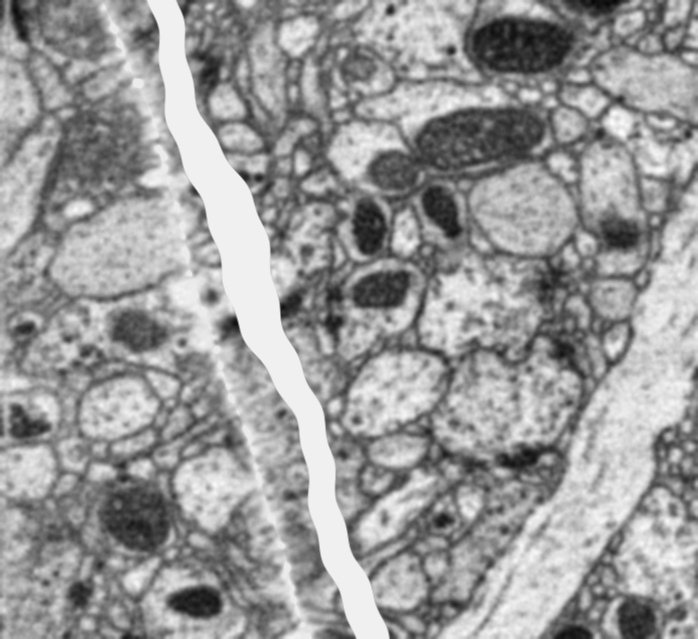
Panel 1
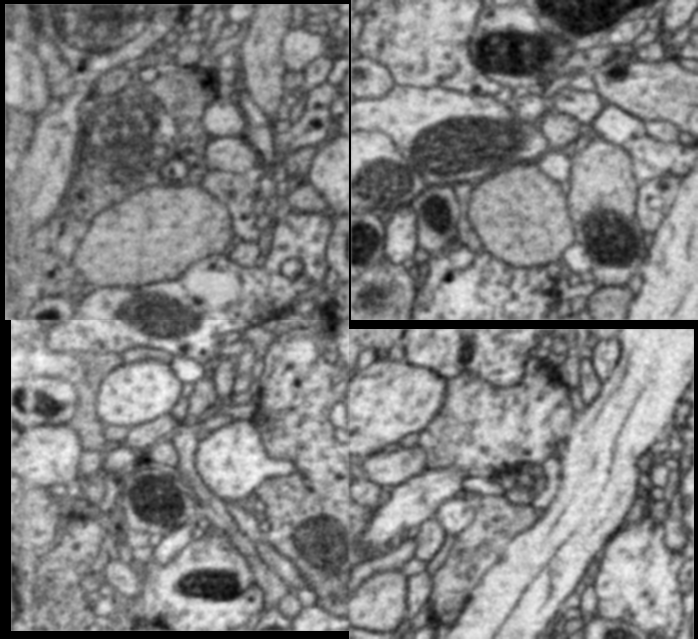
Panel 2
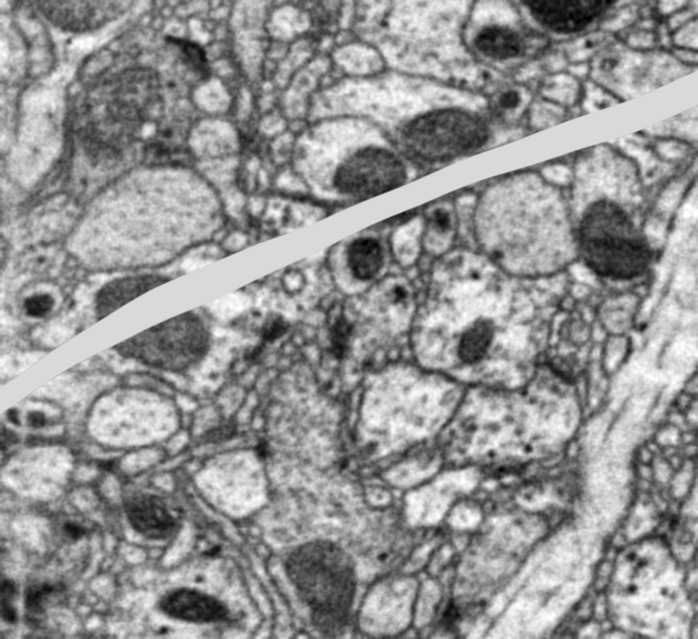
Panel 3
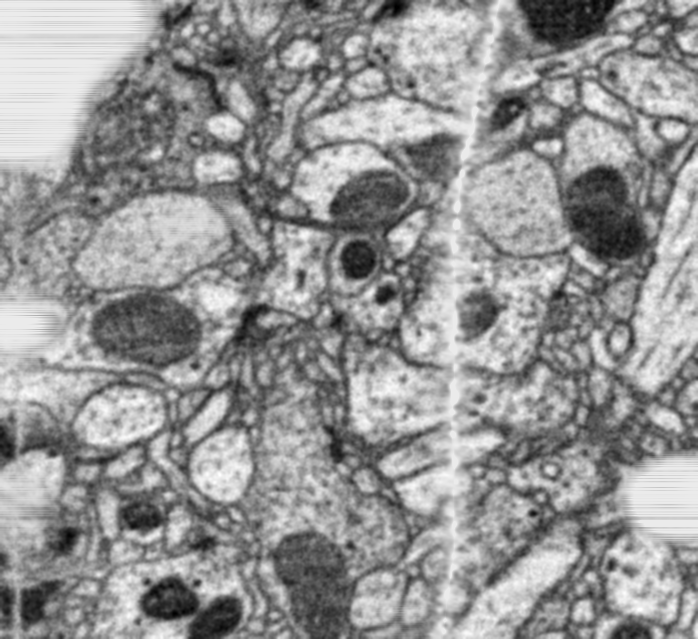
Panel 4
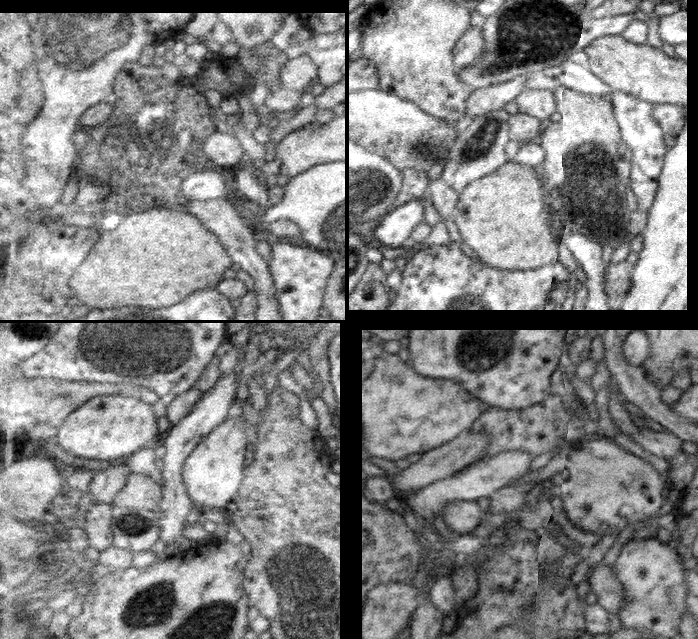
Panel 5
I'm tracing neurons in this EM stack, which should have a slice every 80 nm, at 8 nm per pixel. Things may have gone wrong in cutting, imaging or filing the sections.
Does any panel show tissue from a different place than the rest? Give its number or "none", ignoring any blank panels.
none

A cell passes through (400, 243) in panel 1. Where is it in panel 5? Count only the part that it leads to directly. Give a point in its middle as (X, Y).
(398, 226)

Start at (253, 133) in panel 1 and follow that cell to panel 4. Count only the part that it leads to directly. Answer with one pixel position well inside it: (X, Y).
(217, 167)

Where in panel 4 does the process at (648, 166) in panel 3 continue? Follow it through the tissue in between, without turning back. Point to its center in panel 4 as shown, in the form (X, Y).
(594, 98)

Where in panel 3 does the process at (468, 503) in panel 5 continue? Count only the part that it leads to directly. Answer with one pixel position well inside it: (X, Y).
(467, 516)

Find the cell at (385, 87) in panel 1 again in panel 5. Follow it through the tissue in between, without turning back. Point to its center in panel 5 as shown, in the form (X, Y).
(362, 75)

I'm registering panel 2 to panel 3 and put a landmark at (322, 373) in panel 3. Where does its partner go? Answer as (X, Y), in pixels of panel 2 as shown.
(320, 341)

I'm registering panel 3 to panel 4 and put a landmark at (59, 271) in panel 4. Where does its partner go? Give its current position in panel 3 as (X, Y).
(54, 251)

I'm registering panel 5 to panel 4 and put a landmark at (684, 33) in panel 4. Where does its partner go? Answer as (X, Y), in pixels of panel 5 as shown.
(673, 18)

